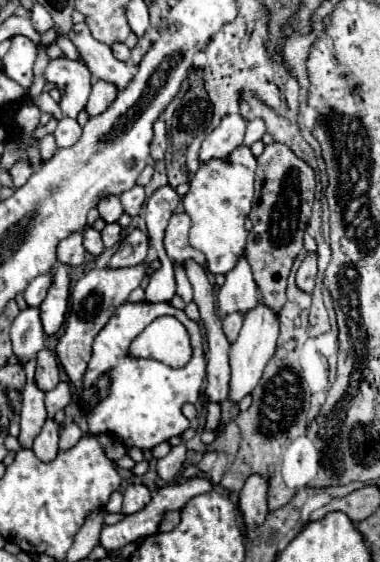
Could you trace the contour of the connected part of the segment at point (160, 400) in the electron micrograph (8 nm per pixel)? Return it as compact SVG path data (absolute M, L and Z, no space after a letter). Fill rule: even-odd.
M123 303L115 315L109 319L109 323L99 331L99 335L95 337L95 343L93 343L93 357L89 361L89 367L87 367L87 373L85 373L85 395L83 395L83 403L89 401L91 397L91 385L97 377L101 377L103 373L109 373L113 383L111 383L111 393L107 399L103 399L95 411L91 413L89 417L89 429L93 435L99 435L99 433L109 433L113 437L117 437L123 445L127 447L139 447L139 449L153 449L155 445L163 443L163 441L169 441L171 437L175 435L181 435L189 429L189 421L187 417L181 413L181 407L185 403L195 403L199 399L199 391L201 391L201 385L203 385L203 379L205 379L205 353L203 353L203 337L201 337L201 331L199 331L199 325L195 321L191 321L183 311L171 307L169 303ZM161 315L171 315L175 319L179 319L185 329L189 331L191 335L191 343L193 343L193 359L185 365L185 369L171 369L159 361L153 361L153 359L133 359L127 355L129 351L129 343L151 323L155 321L157 317Z

